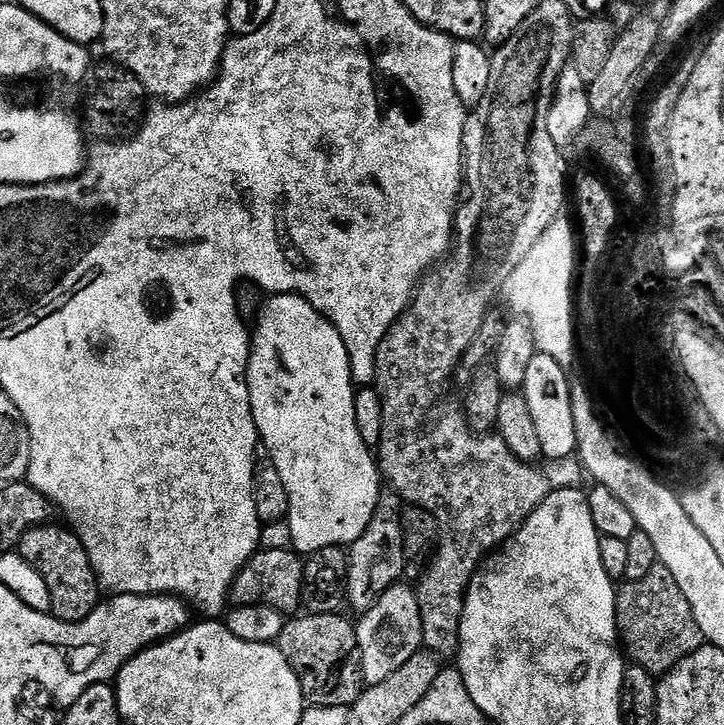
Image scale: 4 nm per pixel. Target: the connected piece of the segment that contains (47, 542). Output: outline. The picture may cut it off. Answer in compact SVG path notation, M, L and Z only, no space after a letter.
M55 523L41 524L38 528L29 528L18 540L20 557L38 574L42 574L42 582L50 590L52 603L51 615L67 624L76 624L84 620L94 611L102 600L102 589L96 579L96 571L92 568L90 558L82 546L76 533L67 527L55 528Z

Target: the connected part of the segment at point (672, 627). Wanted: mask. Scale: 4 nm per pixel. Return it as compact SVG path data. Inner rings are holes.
M663 566L652 568L646 578L628 580L619 585L616 593L616 631L627 659L635 667L645 668L653 678L659 678L678 666L682 658L694 654L694 650L705 643L698 622L694 622L690 602L686 602L686 594L678 590L674 574Z

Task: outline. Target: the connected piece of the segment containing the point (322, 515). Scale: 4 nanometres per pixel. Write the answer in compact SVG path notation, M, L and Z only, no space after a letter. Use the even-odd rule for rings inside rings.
M272 294L268 301L260 308L260 317L256 320L256 329L250 332L250 347L248 350L248 397L252 407L252 418L256 424L256 434L259 443L268 451L271 467L278 470L278 478L282 478L282 486L288 495L288 511L286 513L286 525L292 535L291 547L297 553L320 552L323 548L336 548L339 544L351 546L355 540L362 538L366 526L378 515L376 508L380 504L380 488L382 489L382 477L378 467L377 457L368 449L369 441L360 432L356 424L356 393L352 378L352 367L348 357L348 348L342 342L338 330L324 317L320 311L301 296L291 294Z

